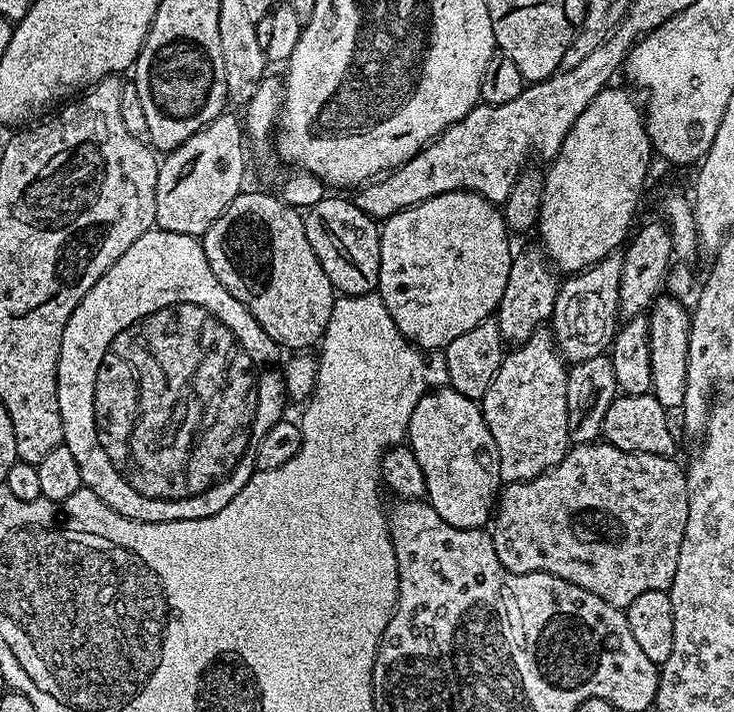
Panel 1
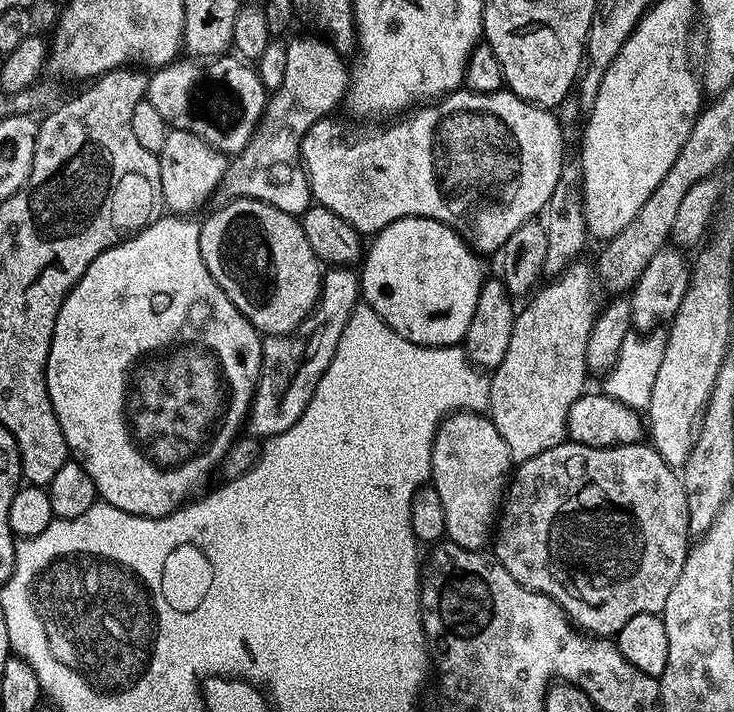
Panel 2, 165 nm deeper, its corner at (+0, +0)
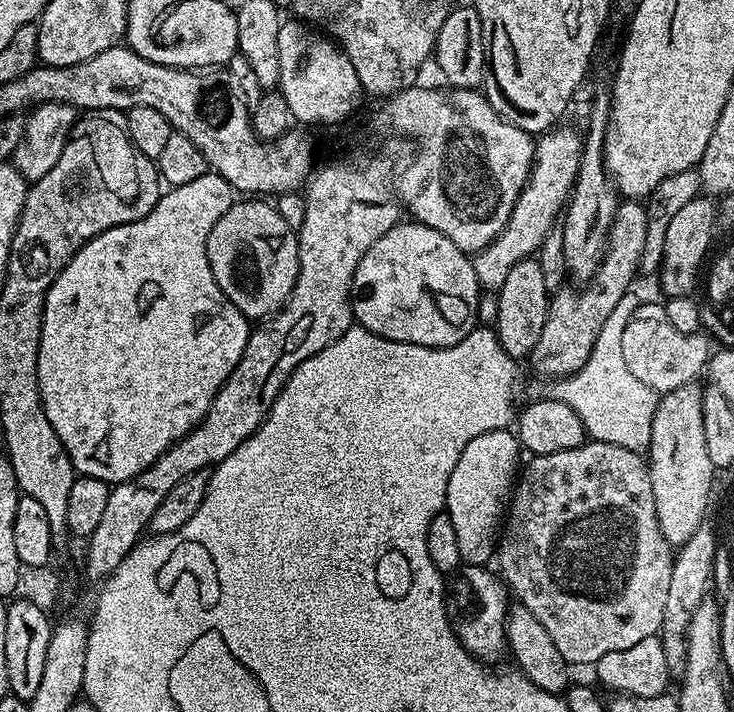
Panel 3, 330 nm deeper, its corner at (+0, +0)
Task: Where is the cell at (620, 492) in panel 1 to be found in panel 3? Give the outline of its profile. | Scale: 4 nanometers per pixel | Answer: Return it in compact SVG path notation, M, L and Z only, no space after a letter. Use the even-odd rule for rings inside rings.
M592 440L580 444L570 450L558 450L558 454L542 454L532 456L529 464L523 465L518 479L514 484L514 491L508 506L508 511L502 521L502 531L498 537L498 561L500 560L499 575L510 589L511 595L524 605L542 627L554 646L558 646L558 654L569 666L588 664L594 666L598 658L611 654L613 650L626 650L642 642L642 638L657 635L662 626L662 613L670 587L670 570L674 559L673 545L666 542L662 534L662 526L658 526L658 514L654 510L654 492L650 490L650 474L648 461L639 452L631 452L622 446L607 444L601 440Z

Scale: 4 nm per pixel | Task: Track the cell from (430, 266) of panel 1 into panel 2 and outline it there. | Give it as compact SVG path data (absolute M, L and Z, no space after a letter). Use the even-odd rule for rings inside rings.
M398 218L398 222L390 222L371 240L372 245L367 245L358 268L363 303L369 304L390 330L423 348L459 345L470 326L470 318L474 318L474 306L478 306L478 294L486 279L481 257L450 226L434 218Z

